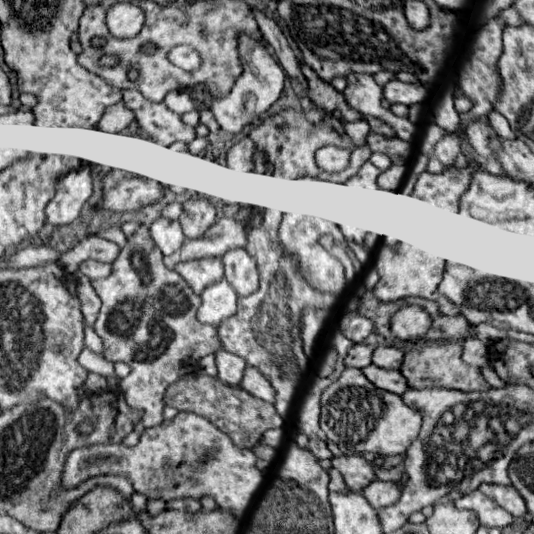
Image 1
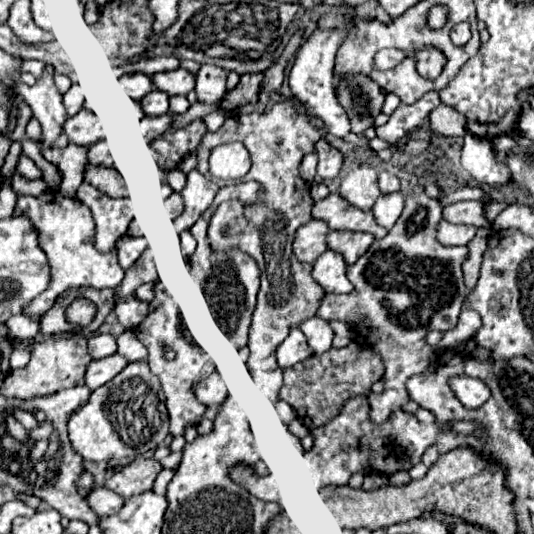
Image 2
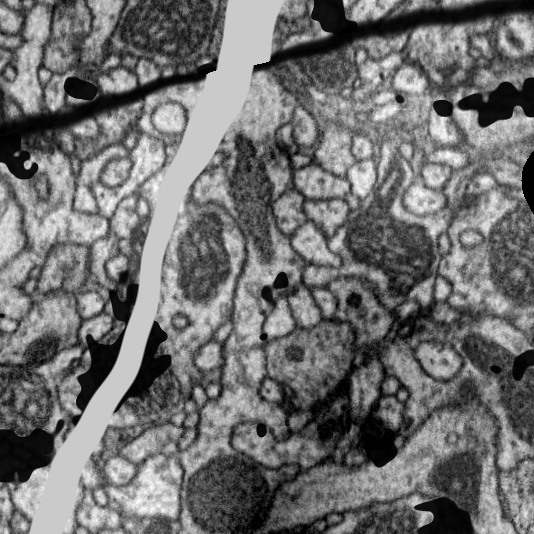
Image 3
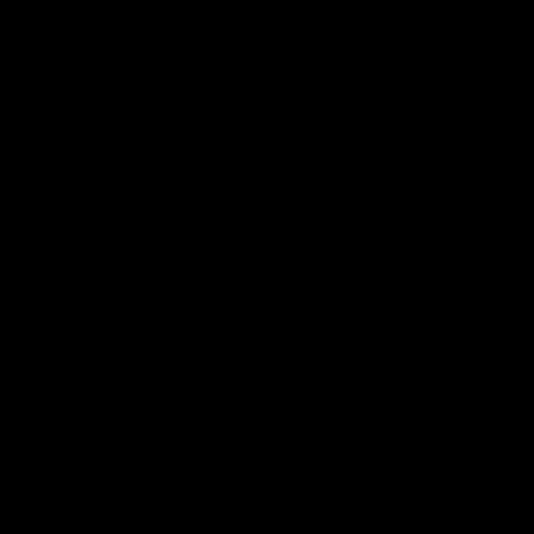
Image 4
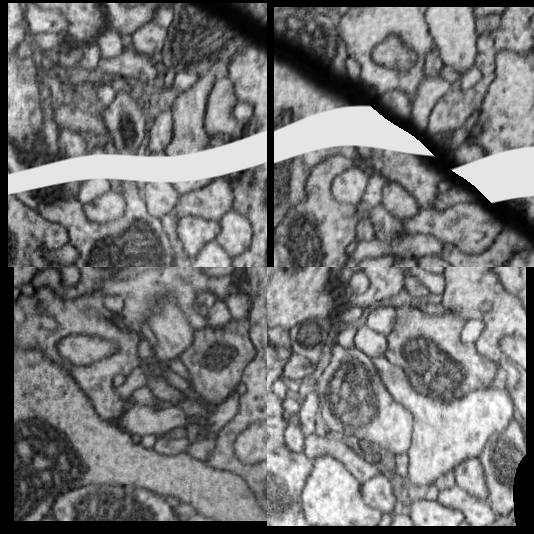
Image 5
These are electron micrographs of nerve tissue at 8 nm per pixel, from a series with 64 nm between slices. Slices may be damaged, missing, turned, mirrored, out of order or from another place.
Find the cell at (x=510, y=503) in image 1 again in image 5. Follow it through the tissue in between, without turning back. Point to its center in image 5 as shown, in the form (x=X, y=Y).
(x=468, y=476)

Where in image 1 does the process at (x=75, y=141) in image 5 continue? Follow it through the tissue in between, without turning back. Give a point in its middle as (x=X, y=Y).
(x=93, y=248)

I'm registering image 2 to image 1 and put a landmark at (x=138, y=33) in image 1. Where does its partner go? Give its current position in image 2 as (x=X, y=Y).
(x=424, y=31)

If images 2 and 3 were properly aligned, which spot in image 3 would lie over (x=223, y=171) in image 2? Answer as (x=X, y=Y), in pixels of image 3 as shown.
(x=166, y=130)

